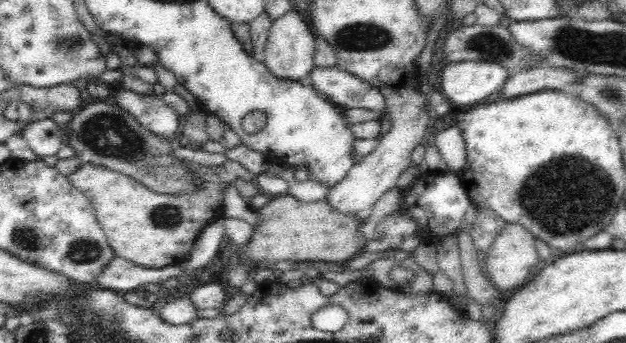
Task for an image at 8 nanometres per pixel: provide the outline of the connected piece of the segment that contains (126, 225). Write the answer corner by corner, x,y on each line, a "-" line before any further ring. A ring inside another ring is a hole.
226,160
223,166
198,166
187,161
188,168
200,170
204,182
204,190
186,196
169,196
168,194
155,194
145,188
141,183
123,174
109,170
103,166
82,164
77,166
77,170
67,177
69,183
77,190
83,192
95,209
97,222
101,225
105,236
108,238
109,245
116,251
116,256
125,258
130,262
147,268
163,268
167,265
177,265
177,262
185,260
187,252
191,252
193,242
201,229
211,220
222,216
221,212
221,188
225,184
232,184
235,178
243,178
252,181
254,175
244,168
239,162

